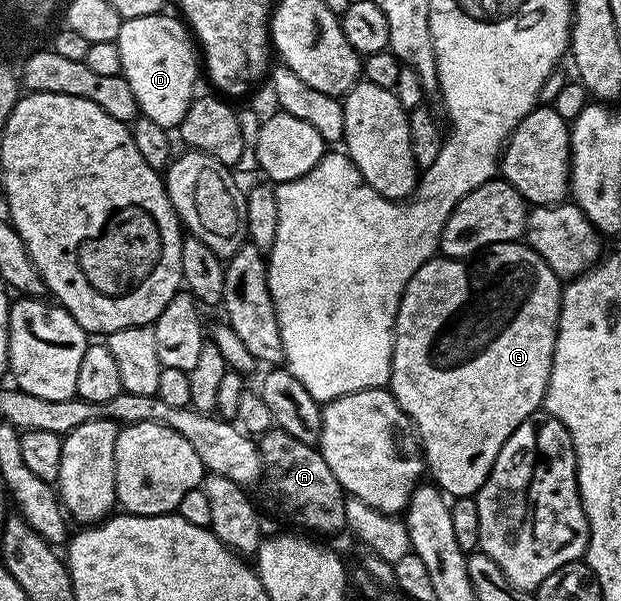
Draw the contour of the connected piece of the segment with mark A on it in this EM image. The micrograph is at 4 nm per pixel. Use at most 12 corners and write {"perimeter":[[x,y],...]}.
{"perimeter":[[279,427],[259,438],[263,485],[301,528],[346,527],[347,493],[320,451]]}

